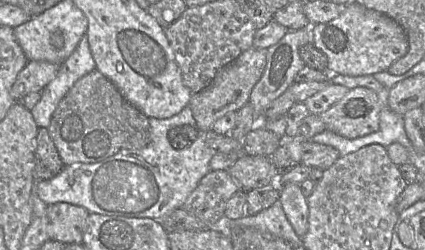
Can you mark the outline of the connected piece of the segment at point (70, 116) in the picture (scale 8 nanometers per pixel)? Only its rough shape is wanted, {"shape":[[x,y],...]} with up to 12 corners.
{"shape":[[97,69],[47,128],[64,165],[151,142],[149,118]]}

